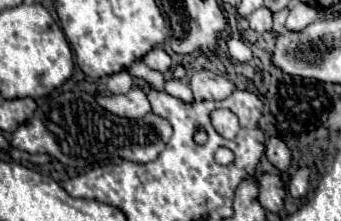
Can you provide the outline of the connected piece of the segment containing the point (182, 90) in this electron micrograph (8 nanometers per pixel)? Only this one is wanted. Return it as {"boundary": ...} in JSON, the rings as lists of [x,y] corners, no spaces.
{"boundary":[[[165,84],[165,92],[175,96],[175,98],[181,98],[185,102],[191,102],[193,100],[193,94],[191,94],[191,88],[187,84]]]}

